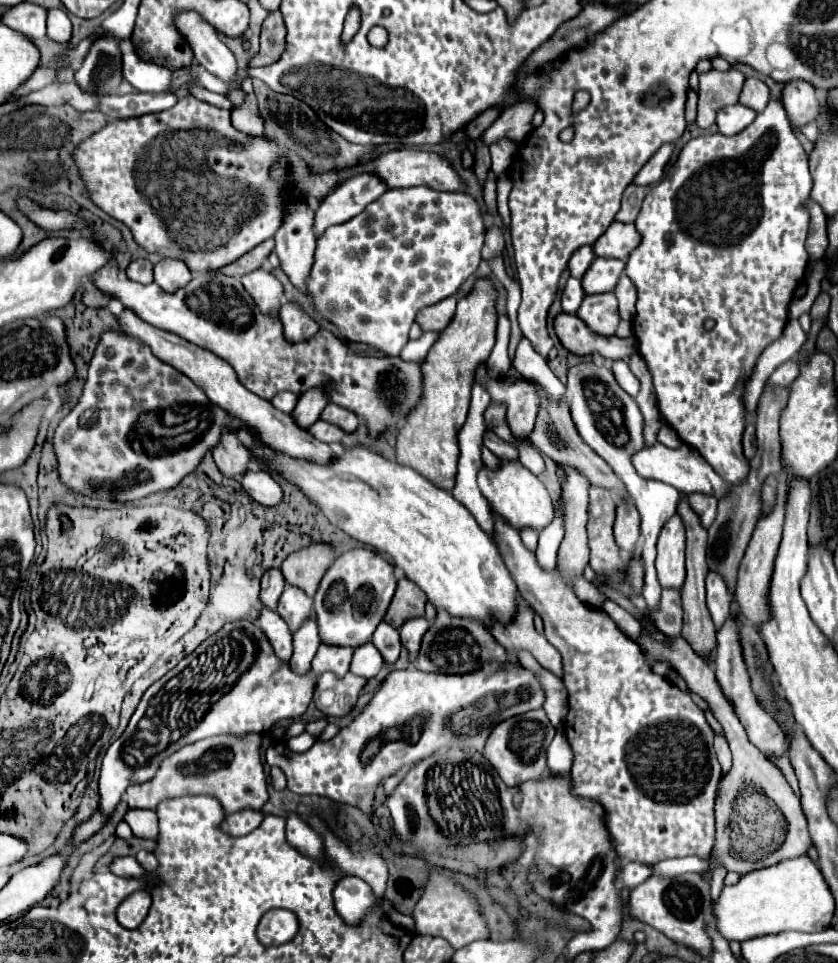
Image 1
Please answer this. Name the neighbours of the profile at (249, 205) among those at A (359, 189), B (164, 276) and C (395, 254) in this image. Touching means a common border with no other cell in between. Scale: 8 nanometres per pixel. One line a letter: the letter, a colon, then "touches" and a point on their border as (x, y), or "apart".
A: touches (352, 176)
B: touches (181, 260)
C: touches (426, 185)

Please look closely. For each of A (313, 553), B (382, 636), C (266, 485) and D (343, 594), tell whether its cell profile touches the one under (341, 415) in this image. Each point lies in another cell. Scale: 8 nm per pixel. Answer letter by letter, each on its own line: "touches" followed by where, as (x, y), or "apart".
A: apart
B: apart
C: apart
D: apart

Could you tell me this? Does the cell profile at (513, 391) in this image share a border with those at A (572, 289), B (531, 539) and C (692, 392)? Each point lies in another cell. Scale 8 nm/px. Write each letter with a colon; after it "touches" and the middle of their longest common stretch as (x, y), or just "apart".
A: apart
B: apart
C: apart

